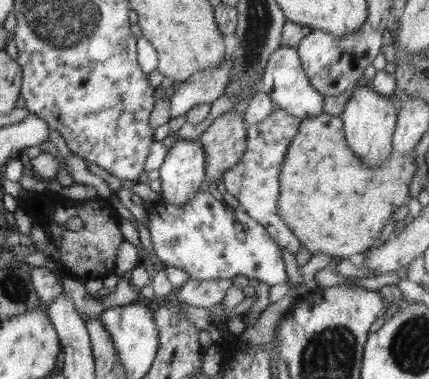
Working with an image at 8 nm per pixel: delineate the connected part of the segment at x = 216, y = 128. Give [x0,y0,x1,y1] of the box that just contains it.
[200,112,247,183]

